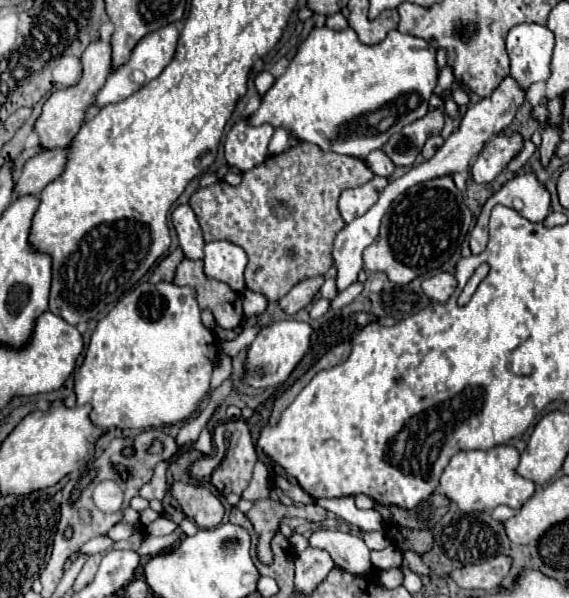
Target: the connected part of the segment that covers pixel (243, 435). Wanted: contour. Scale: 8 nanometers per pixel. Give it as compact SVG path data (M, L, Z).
M243 419L227 421L223 427L231 431L231 441L225 459L211 475L211 483L221 495L229 495L229 493L241 495L251 481L251 471L257 461L255 445L249 427Z

